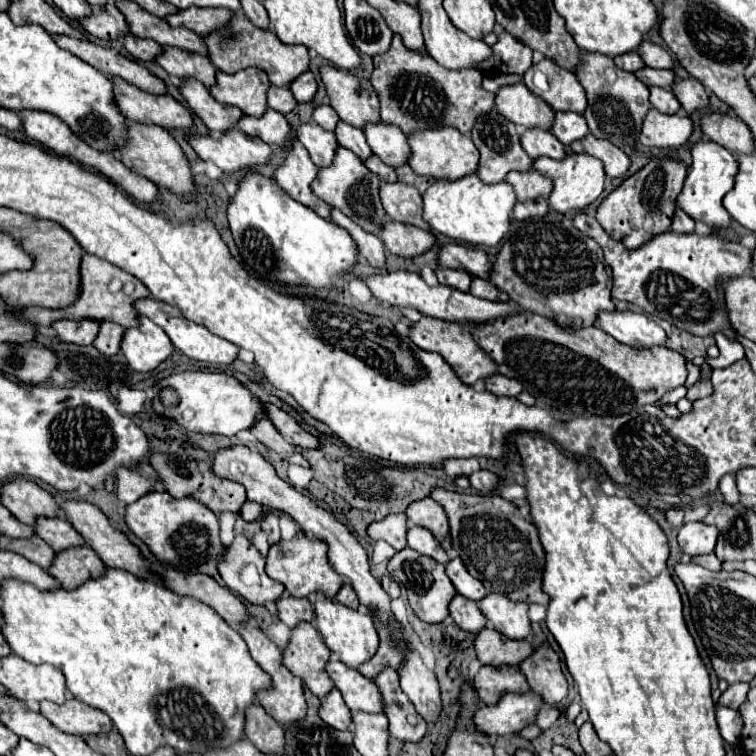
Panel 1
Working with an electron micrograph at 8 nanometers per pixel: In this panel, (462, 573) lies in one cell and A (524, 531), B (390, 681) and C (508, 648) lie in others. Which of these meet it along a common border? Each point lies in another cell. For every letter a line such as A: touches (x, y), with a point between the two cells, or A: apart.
A: touches (472, 574)
B: apart
C: apart

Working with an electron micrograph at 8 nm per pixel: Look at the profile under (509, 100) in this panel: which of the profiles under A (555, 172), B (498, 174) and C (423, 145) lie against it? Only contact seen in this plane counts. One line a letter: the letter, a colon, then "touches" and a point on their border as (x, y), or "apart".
A: apart
B: touches (506, 118)
C: apart

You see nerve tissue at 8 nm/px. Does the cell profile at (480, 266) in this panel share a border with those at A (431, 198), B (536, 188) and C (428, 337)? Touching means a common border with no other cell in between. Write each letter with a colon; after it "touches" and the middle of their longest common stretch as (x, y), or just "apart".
A: touches (463, 243)
B: apart
C: apart

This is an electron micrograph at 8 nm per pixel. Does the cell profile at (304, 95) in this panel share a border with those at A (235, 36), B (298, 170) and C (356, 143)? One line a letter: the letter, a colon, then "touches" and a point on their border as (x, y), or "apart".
A: touches (296, 76)
B: apart
C: apart

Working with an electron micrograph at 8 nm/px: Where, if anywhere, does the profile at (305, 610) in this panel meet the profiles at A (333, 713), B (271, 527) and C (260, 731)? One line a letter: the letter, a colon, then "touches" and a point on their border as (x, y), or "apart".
A: apart
B: apart
C: apart

